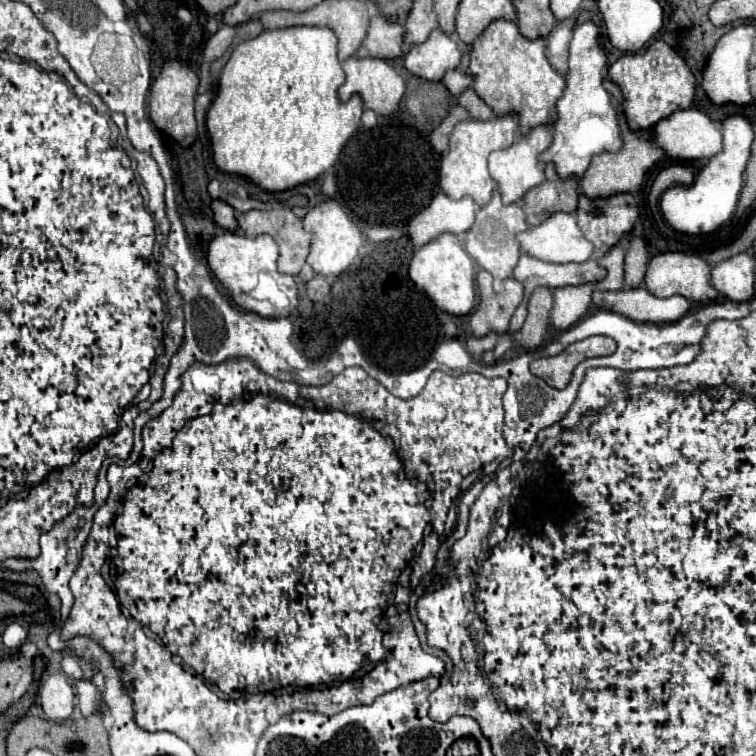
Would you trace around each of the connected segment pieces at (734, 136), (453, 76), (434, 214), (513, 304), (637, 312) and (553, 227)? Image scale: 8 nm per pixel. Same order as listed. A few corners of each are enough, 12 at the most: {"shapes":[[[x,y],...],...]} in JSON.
{"shapes":[[[728,116],[724,148],[660,198],[666,222],[708,234],[736,210],[754,130]],[[448,70],[442,82],[454,96],[470,88],[472,78]],[[438,192],[408,228],[414,246],[470,230],[476,202]],[[478,272],[478,308],[470,316],[474,336],[504,334],[522,302],[522,284]],[[646,288],[594,290],[598,308],[634,322],[676,322],[690,302]],[[554,212],[518,234],[526,254],[586,262],[592,242],[572,212]]]}

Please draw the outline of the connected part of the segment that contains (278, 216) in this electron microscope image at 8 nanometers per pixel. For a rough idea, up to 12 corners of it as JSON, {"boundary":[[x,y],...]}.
{"boundary":[[290,210],[236,214],[246,236],[270,234],[280,274],[298,274],[310,234]]}

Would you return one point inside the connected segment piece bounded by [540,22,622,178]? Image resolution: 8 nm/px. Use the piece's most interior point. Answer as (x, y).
(586, 125)

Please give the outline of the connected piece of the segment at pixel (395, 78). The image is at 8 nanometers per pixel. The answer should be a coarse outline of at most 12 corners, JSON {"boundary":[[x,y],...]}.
{"boundary":[[350,56],[340,100],[360,94],[380,116],[406,86],[388,60]]}

